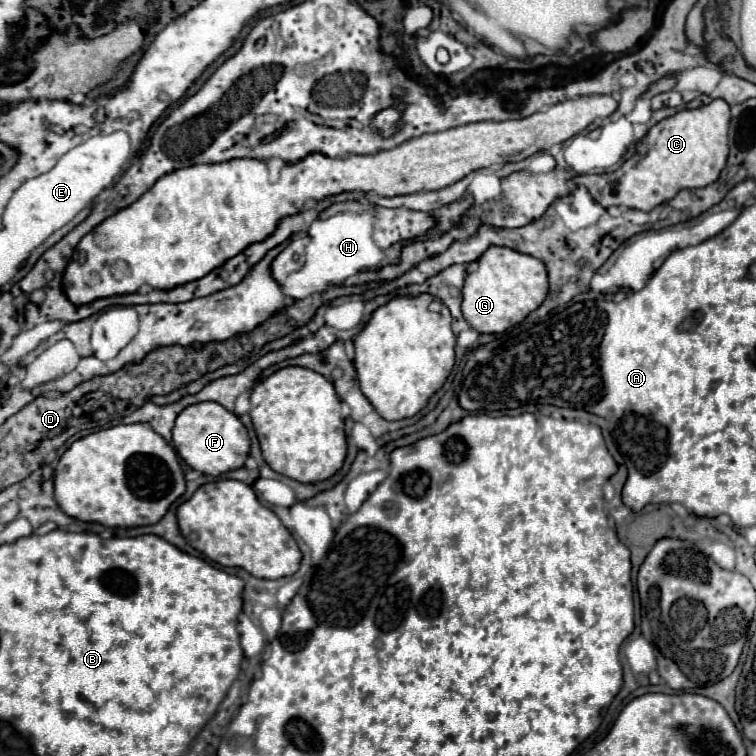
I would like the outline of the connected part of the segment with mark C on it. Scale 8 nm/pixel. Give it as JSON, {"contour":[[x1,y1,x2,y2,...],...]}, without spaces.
{"contour":[[713,100,707,106,695,108,695,110,679,110,677,114,657,122,649,128,649,132,635,144,635,154,615,172,609,174,581,174,575,176,573,184,585,184,593,200,597,200,603,208,609,206,627,206,635,210,653,210,655,206,671,200,679,190,683,188,703,188,707,184,713,184,719,178,719,172,725,168,729,156,729,126,731,112,729,104,725,100]]}

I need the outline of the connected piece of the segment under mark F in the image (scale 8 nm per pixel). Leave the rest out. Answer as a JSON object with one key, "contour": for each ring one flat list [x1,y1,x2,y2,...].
{"contour":[[199,402,187,406,177,418,173,426,173,446,177,454,191,466,203,474,221,476,229,470,241,468,249,454,249,434,241,420,225,410,219,402]]}

